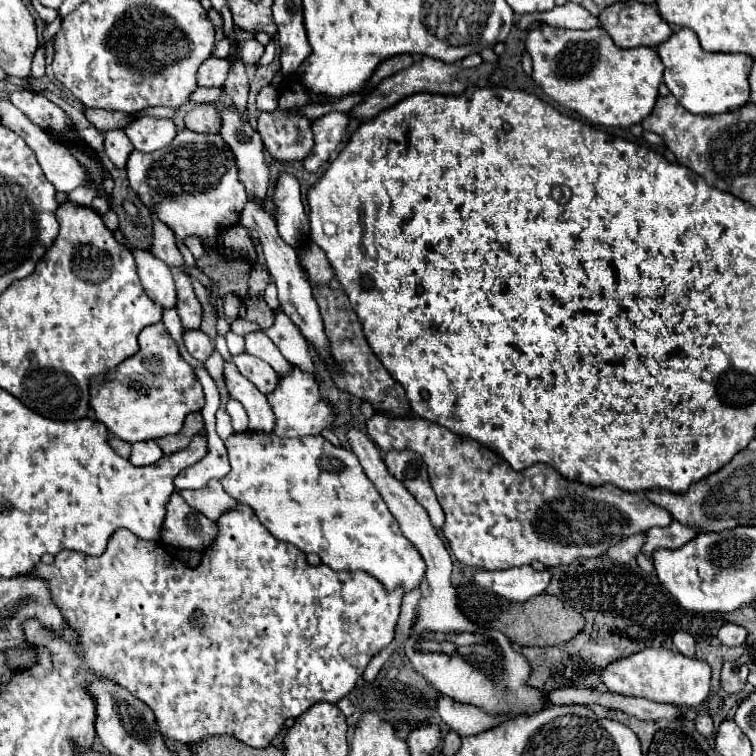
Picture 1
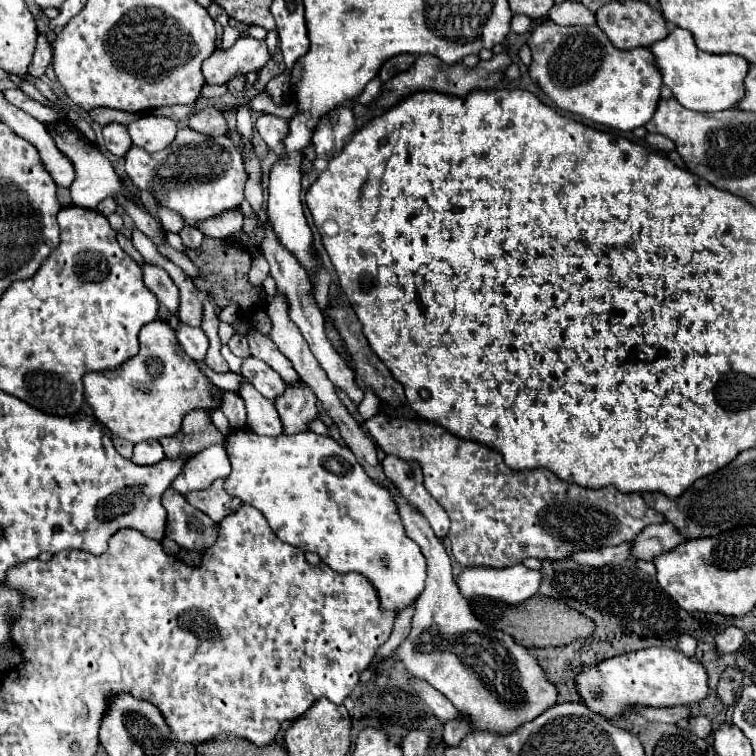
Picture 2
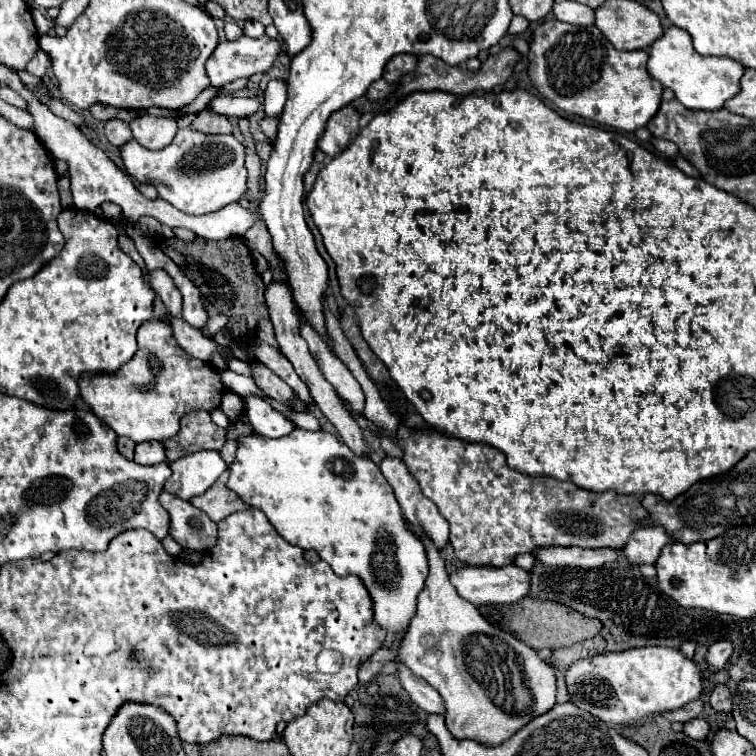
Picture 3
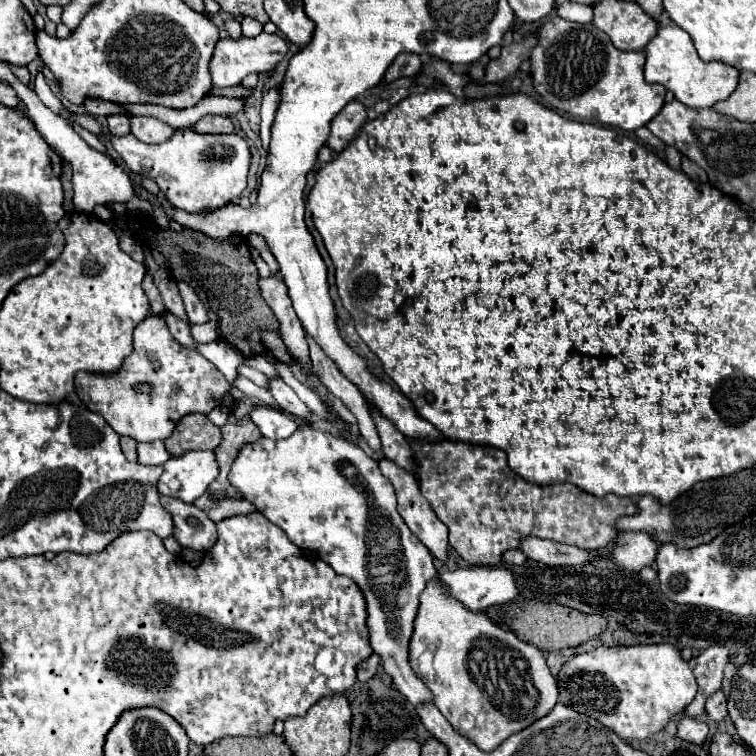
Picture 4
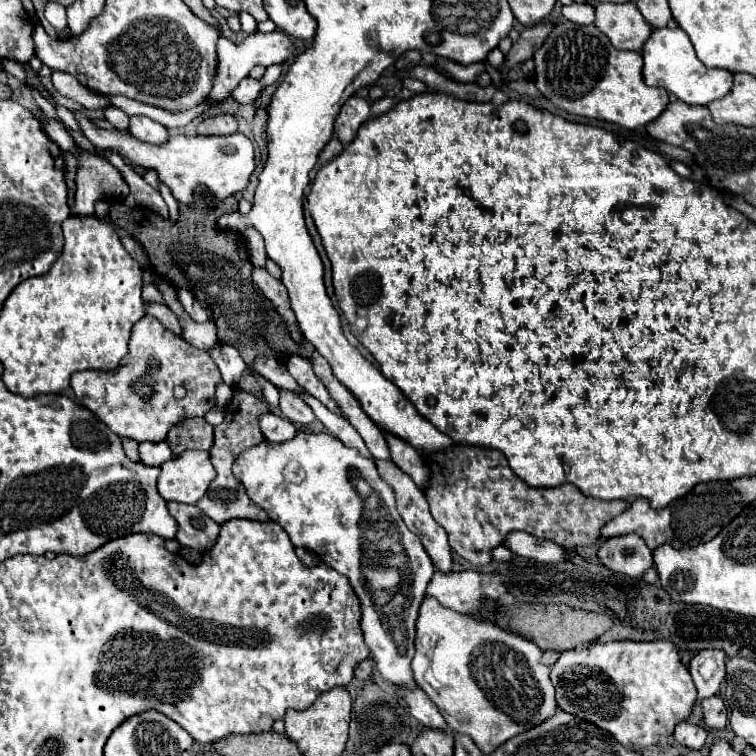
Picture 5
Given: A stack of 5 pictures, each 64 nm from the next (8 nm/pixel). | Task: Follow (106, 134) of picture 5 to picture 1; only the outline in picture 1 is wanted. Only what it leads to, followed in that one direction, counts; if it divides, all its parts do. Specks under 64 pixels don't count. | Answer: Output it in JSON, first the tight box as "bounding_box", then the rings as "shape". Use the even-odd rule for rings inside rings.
{"bounding_box":[128,130,246,244],"shape":[[[180,130],[178,136],[166,148],[160,148],[152,154],[132,152],[128,160],[128,182],[130,188],[138,194],[140,202],[164,222],[178,240],[196,236],[202,244],[212,244],[222,230],[228,230],[238,224],[240,212],[246,204],[246,192],[238,182],[238,168],[234,164],[234,154],[226,148],[226,142],[218,134],[198,134],[192,130]]]}

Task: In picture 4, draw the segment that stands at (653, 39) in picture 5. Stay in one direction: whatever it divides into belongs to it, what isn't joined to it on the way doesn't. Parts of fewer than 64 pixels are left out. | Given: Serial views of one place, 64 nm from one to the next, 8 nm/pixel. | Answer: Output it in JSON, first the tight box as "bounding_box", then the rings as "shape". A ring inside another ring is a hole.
{"bounding_box":[646,26,740,108],"shape":[[[678,26],[660,28],[658,34],[646,46],[646,82],[662,84],[666,90],[672,90],[676,100],[688,108],[712,108],[716,102],[726,100],[738,86],[740,72],[720,62],[704,62],[696,56],[696,48],[686,30]]]}

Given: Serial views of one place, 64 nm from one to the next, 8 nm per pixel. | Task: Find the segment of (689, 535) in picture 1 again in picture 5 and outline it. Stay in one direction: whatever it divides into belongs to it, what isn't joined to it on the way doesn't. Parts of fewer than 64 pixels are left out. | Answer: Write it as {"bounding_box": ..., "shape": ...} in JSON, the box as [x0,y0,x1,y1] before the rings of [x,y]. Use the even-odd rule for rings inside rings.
{"bounding_box":[598,534,654,578],"shape":[[[636,534],[608,538],[600,546],[598,558],[602,560],[602,564],[606,568],[626,574],[630,578],[640,578],[644,574],[644,570],[654,566],[652,564],[652,550]]]}

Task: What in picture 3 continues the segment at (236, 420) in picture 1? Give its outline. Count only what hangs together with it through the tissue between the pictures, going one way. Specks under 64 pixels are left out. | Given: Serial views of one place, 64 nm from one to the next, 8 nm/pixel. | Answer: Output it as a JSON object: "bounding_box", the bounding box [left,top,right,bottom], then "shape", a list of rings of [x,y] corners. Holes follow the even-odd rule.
{"bounding_box":[220,392,244,422],"shape":[[[224,392],[220,410],[228,416],[230,422],[236,422],[242,416],[242,412],[244,412],[244,400],[238,394],[234,394],[234,392]]]}

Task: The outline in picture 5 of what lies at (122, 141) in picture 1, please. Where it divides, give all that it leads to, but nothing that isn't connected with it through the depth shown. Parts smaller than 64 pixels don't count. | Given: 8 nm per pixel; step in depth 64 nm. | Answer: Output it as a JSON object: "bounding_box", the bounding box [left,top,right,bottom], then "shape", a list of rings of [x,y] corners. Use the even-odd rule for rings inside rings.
{"bounding_box":[104,108,128,130],"shape":[[[106,108],[104,110],[104,116],[106,120],[116,128],[116,130],[126,130],[128,128],[128,116],[126,112],[118,110],[118,108]]]}

